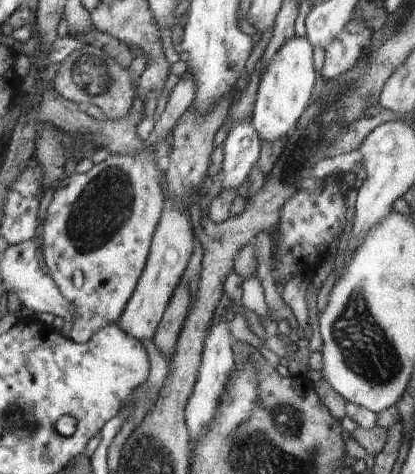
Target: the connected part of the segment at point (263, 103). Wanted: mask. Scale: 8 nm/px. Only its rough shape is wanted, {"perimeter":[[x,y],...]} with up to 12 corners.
{"perimeter":[[309,39],[267,61],[250,119],[261,141],[295,129],[317,79]]}

